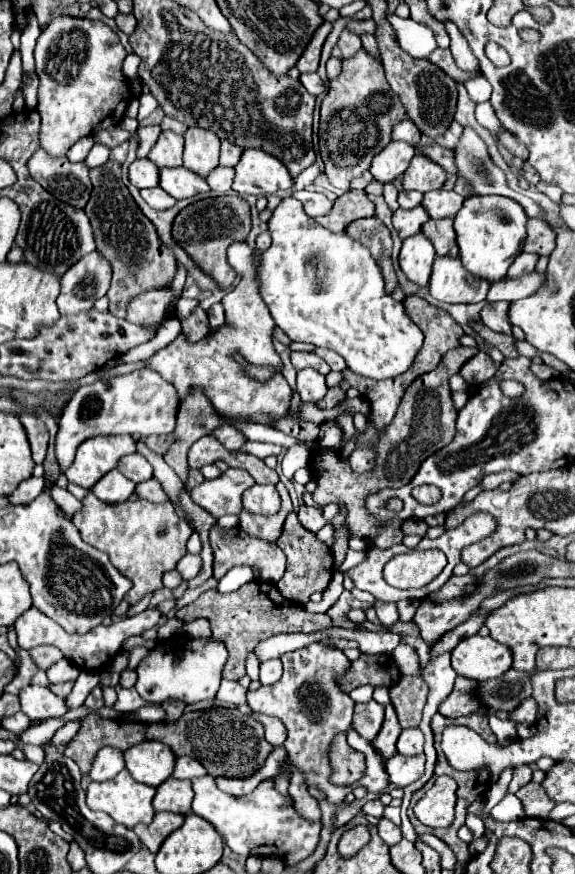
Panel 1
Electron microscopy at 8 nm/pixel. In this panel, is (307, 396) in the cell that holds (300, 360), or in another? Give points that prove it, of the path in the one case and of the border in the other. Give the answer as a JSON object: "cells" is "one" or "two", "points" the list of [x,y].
{"cells":"two","points":[[297,371],[302,370],[302,368],[310,367],[320,372],[320,374],[325,375]]}

